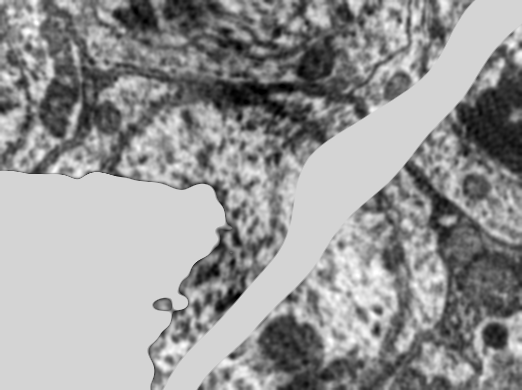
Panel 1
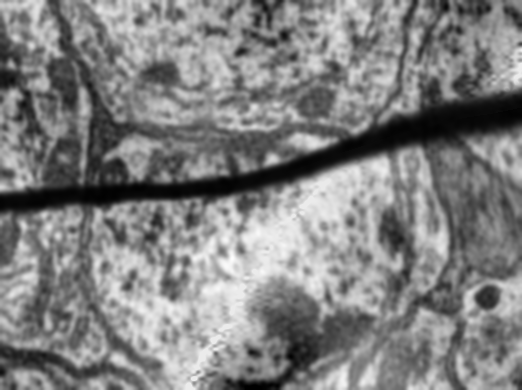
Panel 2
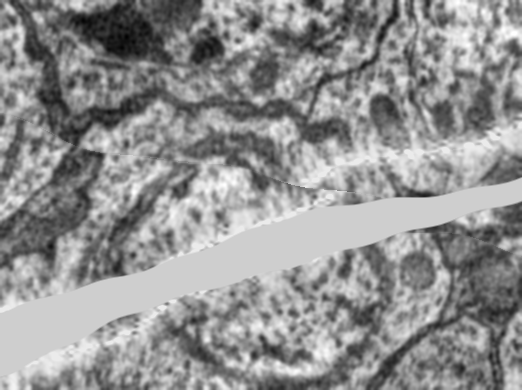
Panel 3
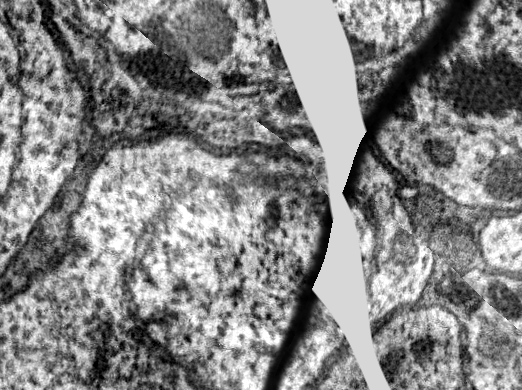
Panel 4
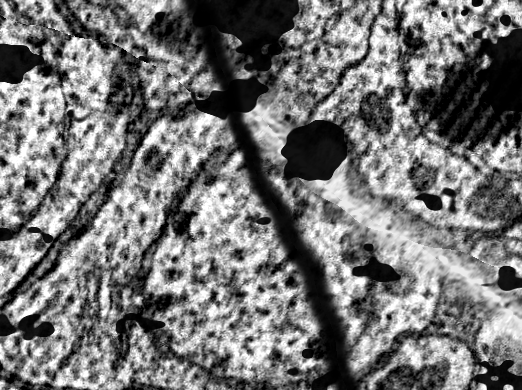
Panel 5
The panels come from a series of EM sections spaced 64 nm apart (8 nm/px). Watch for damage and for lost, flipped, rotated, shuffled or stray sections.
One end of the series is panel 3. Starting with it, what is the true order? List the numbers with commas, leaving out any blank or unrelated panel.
3, 4, 5, 1, 2

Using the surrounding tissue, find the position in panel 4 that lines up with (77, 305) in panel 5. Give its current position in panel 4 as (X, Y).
(53, 321)

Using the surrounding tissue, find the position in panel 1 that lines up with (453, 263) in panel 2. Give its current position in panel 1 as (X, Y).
(456, 298)

